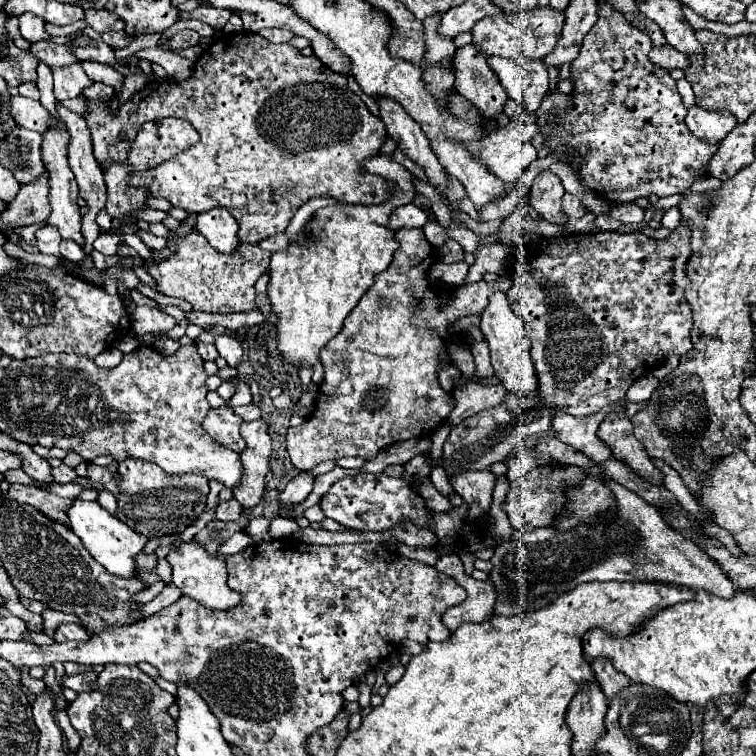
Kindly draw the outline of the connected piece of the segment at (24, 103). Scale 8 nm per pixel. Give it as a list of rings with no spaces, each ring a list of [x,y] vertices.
[[[22,95],[12,97],[12,117],[20,127],[44,133],[48,129],[58,127],[58,121],[40,105],[40,101],[32,101]]]

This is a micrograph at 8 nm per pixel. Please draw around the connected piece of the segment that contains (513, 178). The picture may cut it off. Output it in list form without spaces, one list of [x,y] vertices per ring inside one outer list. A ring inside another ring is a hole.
[[[522,105],[518,109],[518,115],[514,119],[510,119],[510,123],[506,127],[502,127],[500,131],[488,135],[484,141],[480,143],[472,143],[468,145],[472,151],[480,151],[484,165],[488,165],[488,169],[492,169],[492,173],[496,173],[502,181],[506,181],[508,191],[514,187],[514,183],[518,181],[518,175],[522,171],[526,171],[526,167],[536,161],[536,147],[532,145],[534,135],[540,133],[540,125],[534,113],[528,113]]]

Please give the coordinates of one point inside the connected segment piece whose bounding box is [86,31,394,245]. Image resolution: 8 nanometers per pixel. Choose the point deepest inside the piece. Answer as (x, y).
(276, 128)

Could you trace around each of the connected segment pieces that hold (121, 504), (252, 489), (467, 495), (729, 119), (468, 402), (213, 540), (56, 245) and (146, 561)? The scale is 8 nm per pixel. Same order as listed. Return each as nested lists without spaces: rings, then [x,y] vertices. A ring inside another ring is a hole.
[[[140,459],[122,461],[118,467],[122,477],[120,495],[118,495],[118,519],[132,527],[136,533],[152,537],[166,533],[182,533],[194,519],[206,509],[208,479],[196,475],[170,475],[158,465]],[[182,501],[184,505],[176,505]]]
[[[264,419],[244,421],[240,433],[246,439],[248,447],[244,453],[240,453],[244,465],[244,481],[240,483],[240,489],[234,489],[234,497],[240,501],[242,507],[250,509],[258,505],[264,495],[264,477],[270,469],[272,447],[268,425]]]
[[[466,471],[450,477],[450,485],[470,505],[470,517],[476,519],[488,515],[494,483],[496,477],[490,471]]]
[[[694,105],[688,109],[686,125],[696,137],[718,143],[738,125],[738,121],[728,111],[708,111]]]
[[[470,381],[468,385],[464,385],[462,389],[453,391],[453,397],[456,399],[456,406],[448,417],[448,421],[456,426],[466,417],[476,415],[480,411],[486,411],[490,407],[496,407],[504,401],[506,389],[502,385],[478,385],[474,381]]]
[[[244,515],[244,519],[240,519],[238,523],[224,523],[224,521],[214,519],[214,521],[208,523],[208,539],[198,533],[198,535],[194,535],[194,541],[196,541],[198,545],[202,545],[202,547],[208,551],[208,555],[220,555],[218,549],[222,547],[222,543],[224,543],[228,537],[232,537],[236,531],[240,531],[240,527],[244,527],[246,523],[248,523],[246,515]]]
[[[50,225],[42,227],[36,231],[36,239],[38,239],[38,251],[44,255],[54,255],[54,257],[62,257],[60,255],[60,233],[58,229],[52,229]]]
[[[138,553],[136,557],[134,557],[134,563],[136,563],[136,567],[140,569],[140,571],[154,571],[154,567],[156,567],[156,555],[144,555],[144,553]]]

